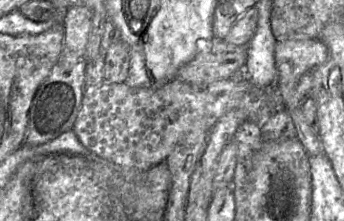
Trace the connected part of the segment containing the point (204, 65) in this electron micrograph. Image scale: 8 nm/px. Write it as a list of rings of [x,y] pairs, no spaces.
[[[212,40],[178,70],[175,79],[195,86],[227,80],[245,68],[247,56],[248,44],[234,45],[225,40]]]

